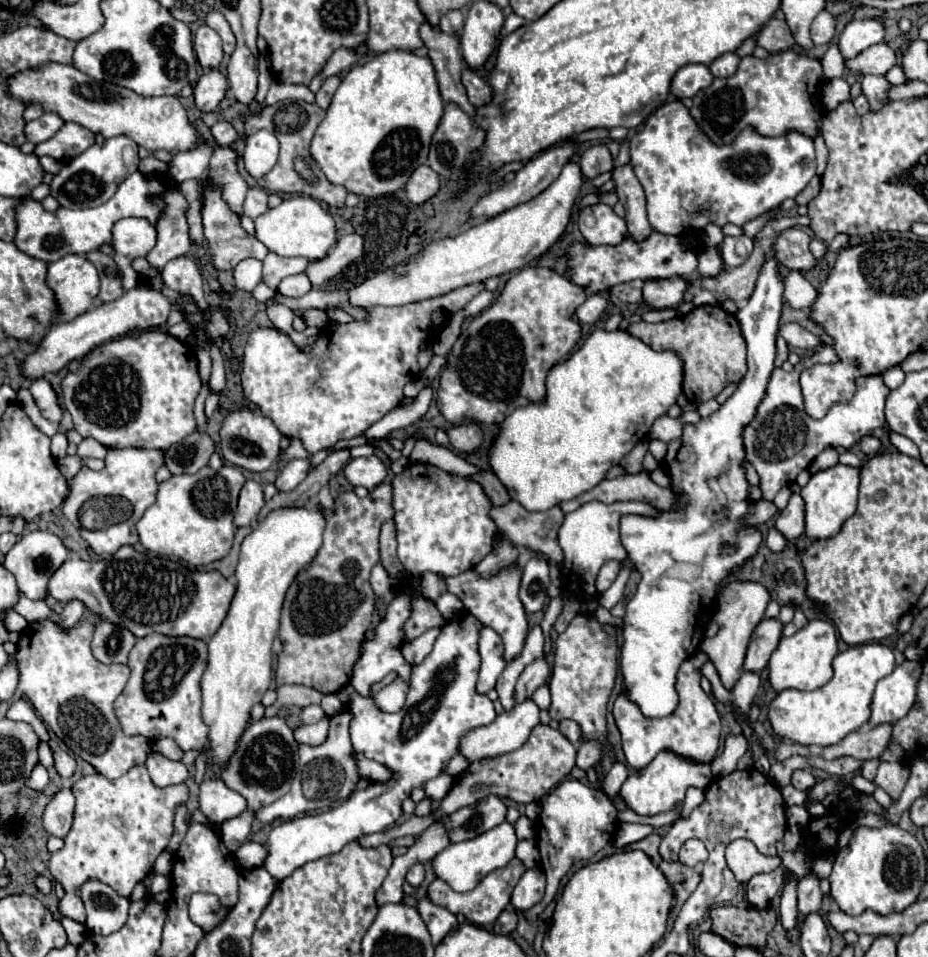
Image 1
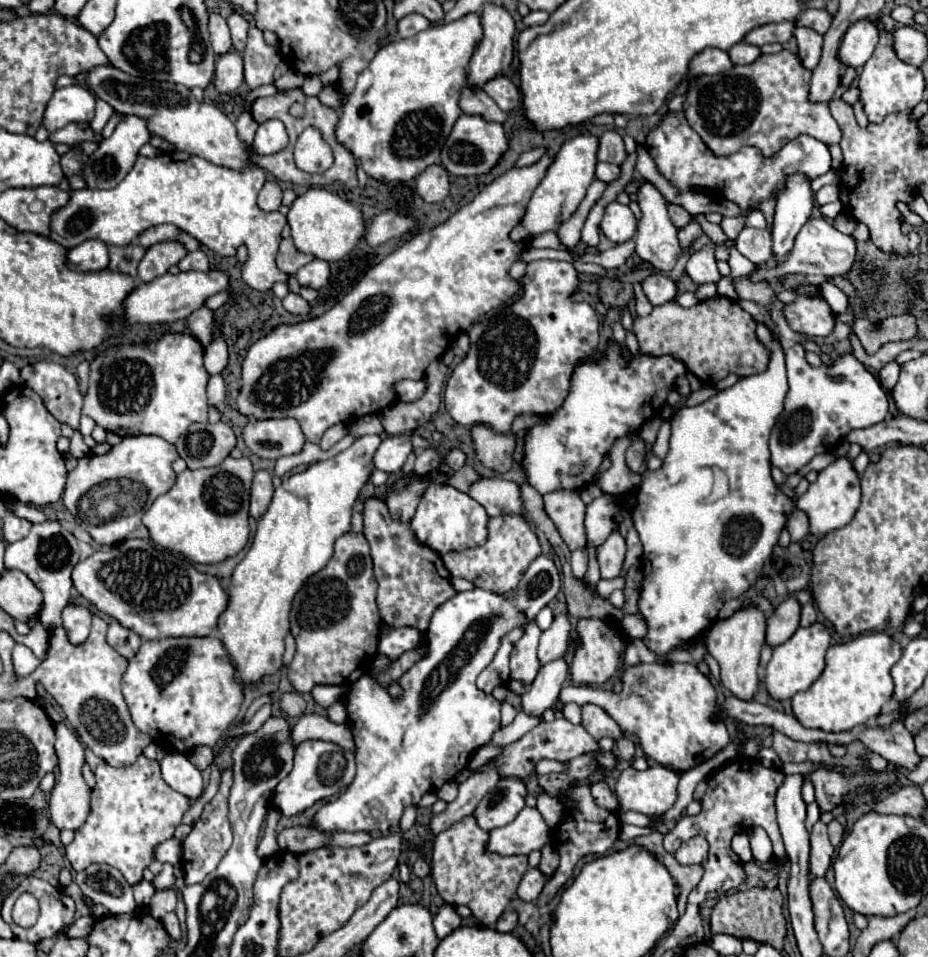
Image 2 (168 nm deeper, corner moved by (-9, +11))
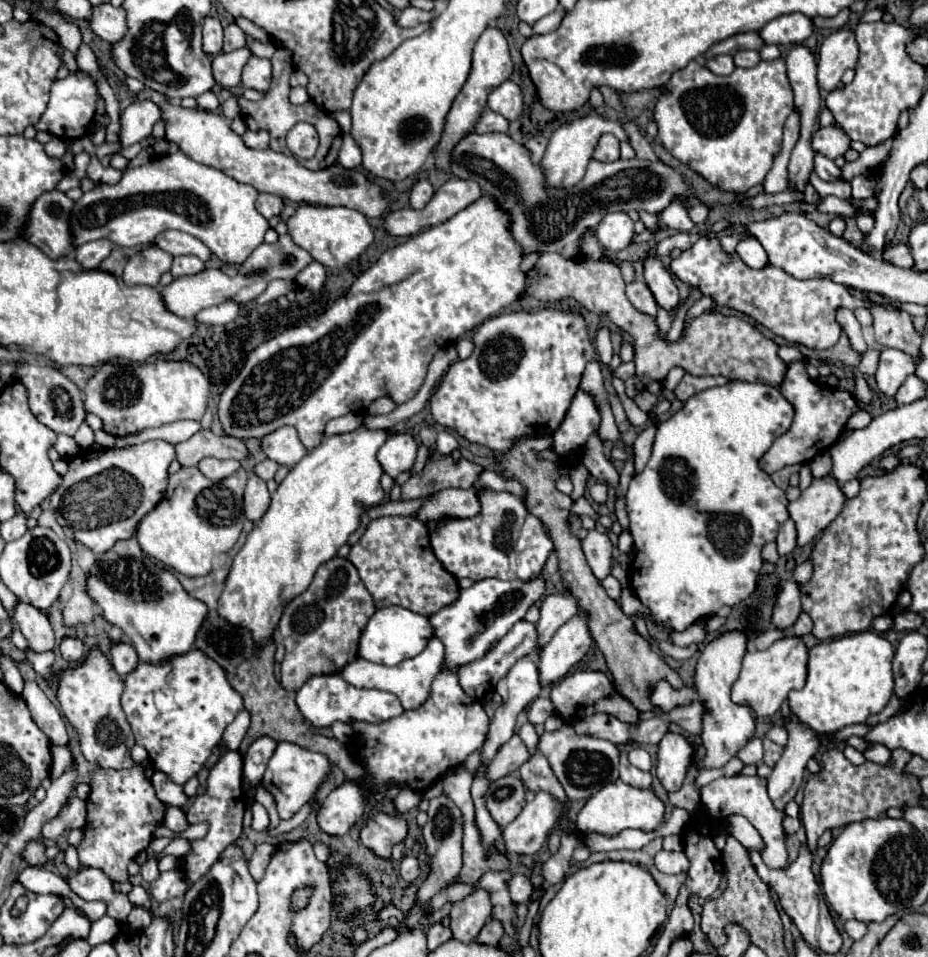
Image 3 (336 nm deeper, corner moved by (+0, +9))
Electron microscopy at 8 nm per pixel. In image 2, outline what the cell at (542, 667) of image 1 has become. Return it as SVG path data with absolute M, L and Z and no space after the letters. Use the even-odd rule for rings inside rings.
M557 615L553 619L553 625L541 633L539 641L539 661L541 665L551 663L555 659L561 659L567 651L567 641L573 631L573 625L569 623L567 615Z

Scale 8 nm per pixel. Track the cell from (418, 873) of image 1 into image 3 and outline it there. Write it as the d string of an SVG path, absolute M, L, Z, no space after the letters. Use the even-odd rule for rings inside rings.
M404 857L402 863L400 863L400 875L402 875L402 879L412 883L412 881L418 879L418 873L420 873L420 867L418 867L416 857Z

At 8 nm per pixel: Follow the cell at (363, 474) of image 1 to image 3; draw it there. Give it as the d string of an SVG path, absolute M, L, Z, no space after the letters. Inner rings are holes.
M406 433L392 435L380 447L378 461L390 477L396 477L398 473L412 469L412 465L416 461L416 451L418 451L418 445L410 435L406 435Z

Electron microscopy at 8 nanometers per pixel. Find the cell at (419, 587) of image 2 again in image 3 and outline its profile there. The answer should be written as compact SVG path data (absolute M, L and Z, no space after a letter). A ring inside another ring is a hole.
M380 517L374 519L366 533L362 535L362 539L350 549L348 561L358 569L362 583L366 585L366 589L372 593L376 609L382 607L390 607L390 605L402 605L414 613L420 615L434 615L438 609L450 605L452 601L458 599L460 587L454 575L450 575L444 565L436 559L432 547L430 547L430 539L428 539L428 527L424 523L420 523L414 517Z

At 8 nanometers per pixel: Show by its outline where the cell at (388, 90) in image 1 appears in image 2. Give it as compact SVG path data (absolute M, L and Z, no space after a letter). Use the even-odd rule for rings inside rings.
M479 13L425 29L411 39L381 47L339 109L335 137L353 153L357 167L377 181L409 181L439 161L447 135L461 115L459 91L467 85L467 65L481 39Z

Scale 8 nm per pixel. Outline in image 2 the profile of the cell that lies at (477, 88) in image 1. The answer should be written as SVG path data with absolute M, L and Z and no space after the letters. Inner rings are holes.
M495 77L489 79L481 87L503 111L511 111L519 105L519 89L507 79L507 77Z

